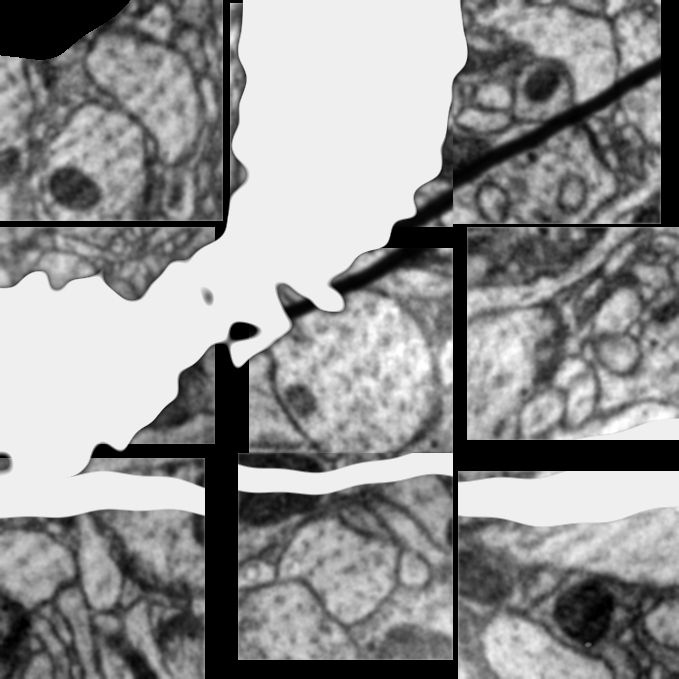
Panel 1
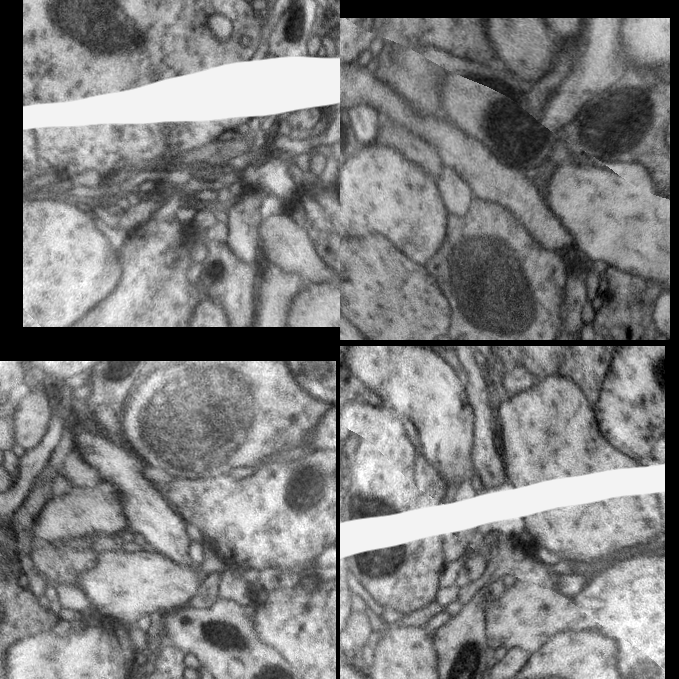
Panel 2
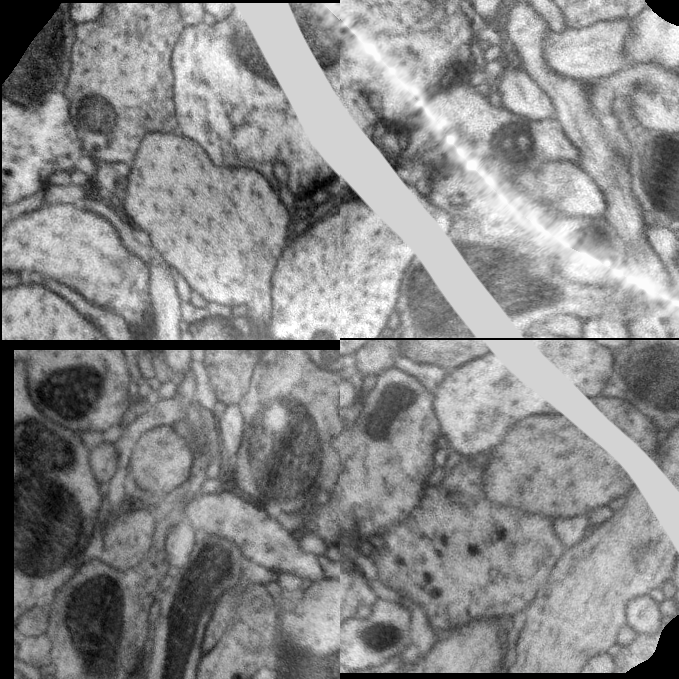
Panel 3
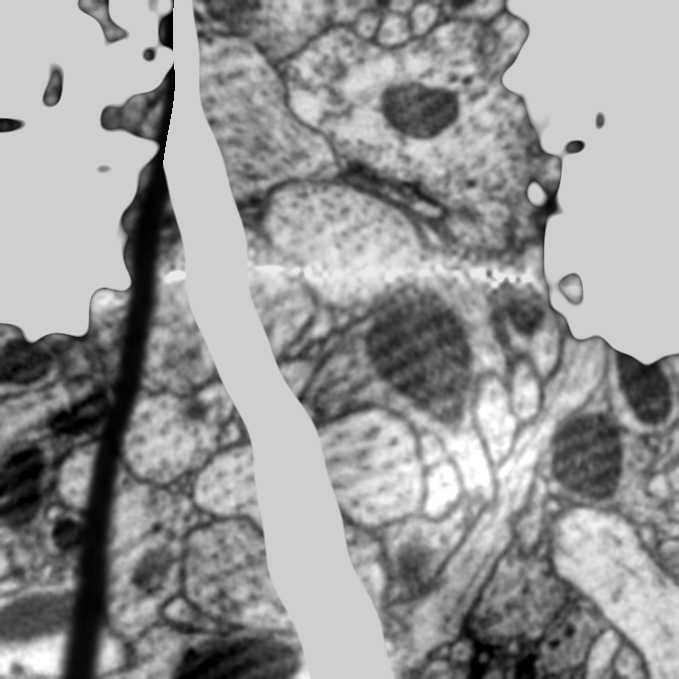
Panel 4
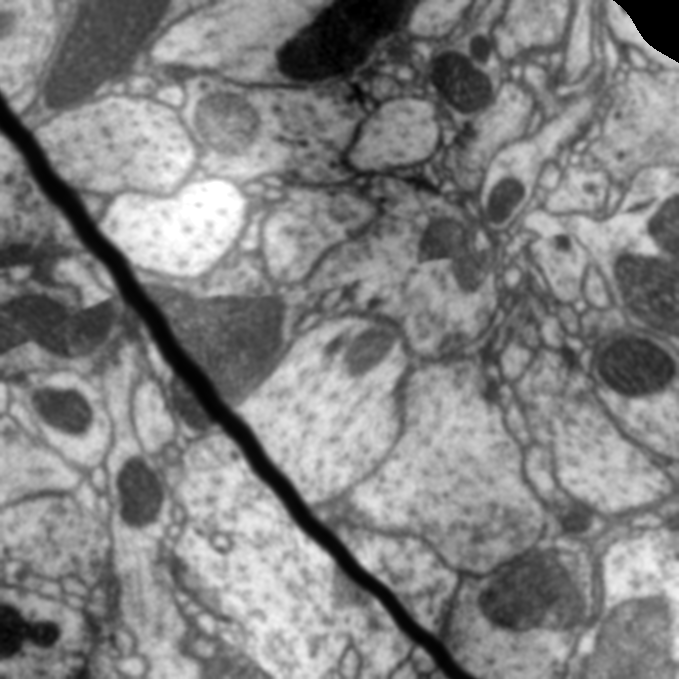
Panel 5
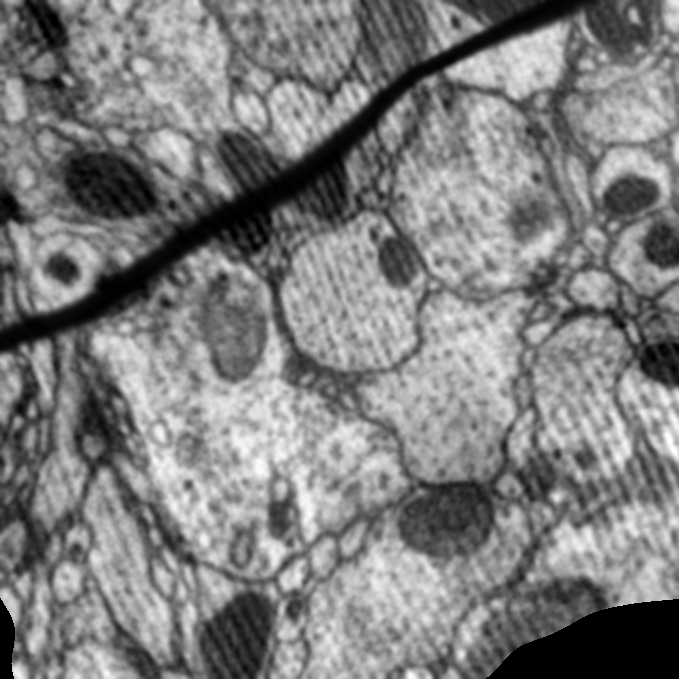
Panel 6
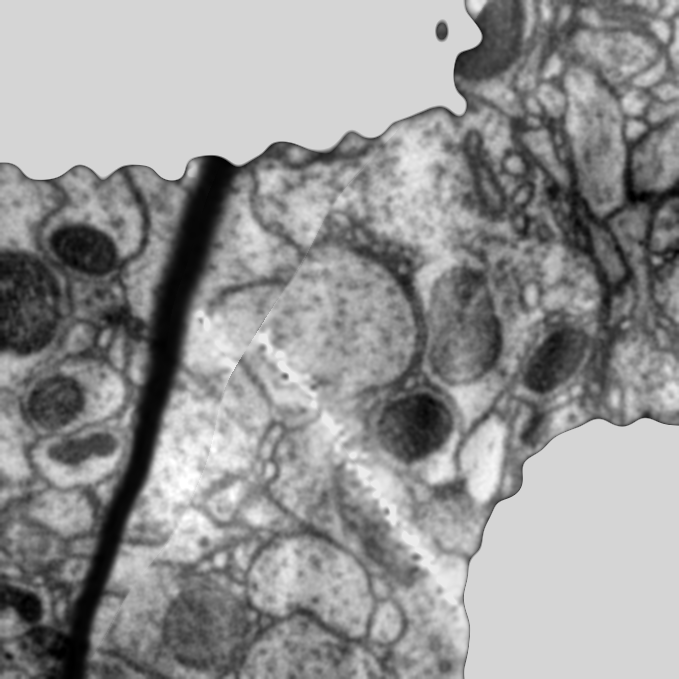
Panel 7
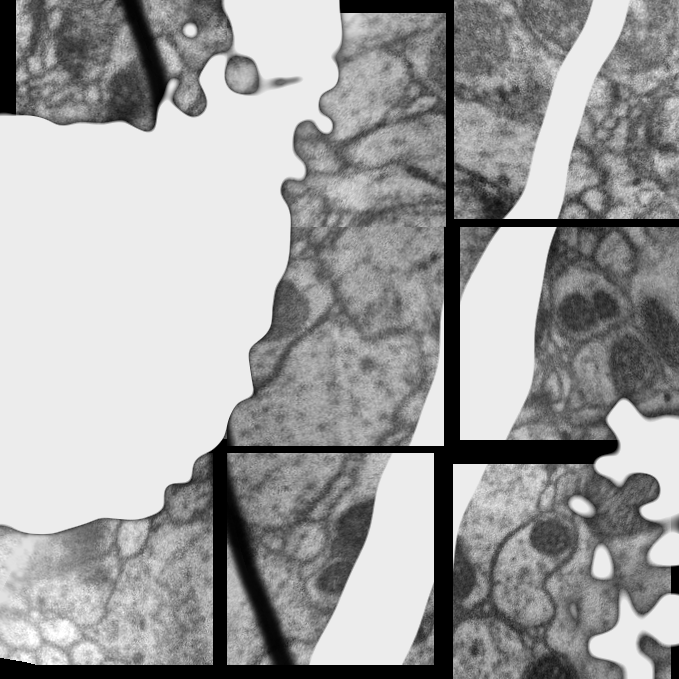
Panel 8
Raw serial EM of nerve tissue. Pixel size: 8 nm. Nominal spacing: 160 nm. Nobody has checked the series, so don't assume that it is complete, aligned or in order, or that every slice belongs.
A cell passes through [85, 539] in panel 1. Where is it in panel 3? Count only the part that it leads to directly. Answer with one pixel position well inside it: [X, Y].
[264, 541]

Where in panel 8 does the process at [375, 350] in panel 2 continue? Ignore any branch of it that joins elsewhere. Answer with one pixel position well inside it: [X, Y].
[500, 492]

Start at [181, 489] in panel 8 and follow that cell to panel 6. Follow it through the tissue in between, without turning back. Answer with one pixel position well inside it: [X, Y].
[324, 555]

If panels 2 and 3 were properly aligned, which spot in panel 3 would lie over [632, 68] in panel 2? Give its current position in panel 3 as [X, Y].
[638, 124]

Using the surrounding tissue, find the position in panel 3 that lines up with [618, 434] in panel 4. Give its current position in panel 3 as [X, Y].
[671, 142]

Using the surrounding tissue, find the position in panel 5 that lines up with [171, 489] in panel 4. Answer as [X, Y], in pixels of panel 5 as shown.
[270, 178]

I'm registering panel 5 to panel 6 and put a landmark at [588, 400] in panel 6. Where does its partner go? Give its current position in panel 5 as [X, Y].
[590, 440]

